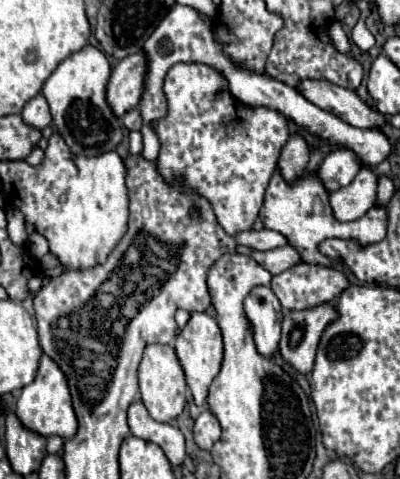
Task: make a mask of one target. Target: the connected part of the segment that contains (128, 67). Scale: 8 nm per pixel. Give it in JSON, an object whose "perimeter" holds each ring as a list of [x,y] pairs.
{"perimeter":[[[144,53],[130,55],[122,59],[106,85],[106,101],[116,117],[122,117],[126,111],[134,109],[140,103],[142,87],[146,75],[146,57]]]}

